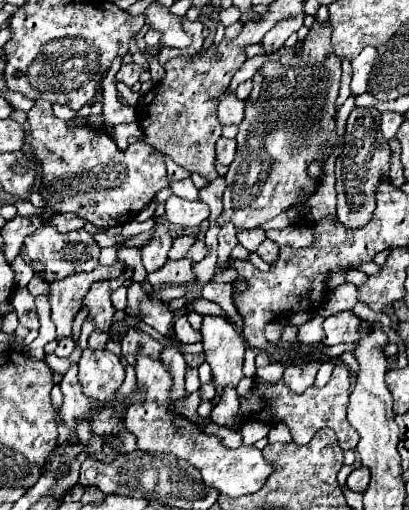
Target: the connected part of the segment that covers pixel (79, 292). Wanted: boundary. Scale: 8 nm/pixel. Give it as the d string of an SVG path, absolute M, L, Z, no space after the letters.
M116 262L114 266L96 266L92 272L74 274L74 276L68 276L66 280L50 282L50 294L48 294L52 304L50 318L56 326L56 334L58 334L56 342L70 336L72 320L82 308L82 298L88 292L90 284L116 278L118 274L122 274L122 270L124 270L124 264Z

